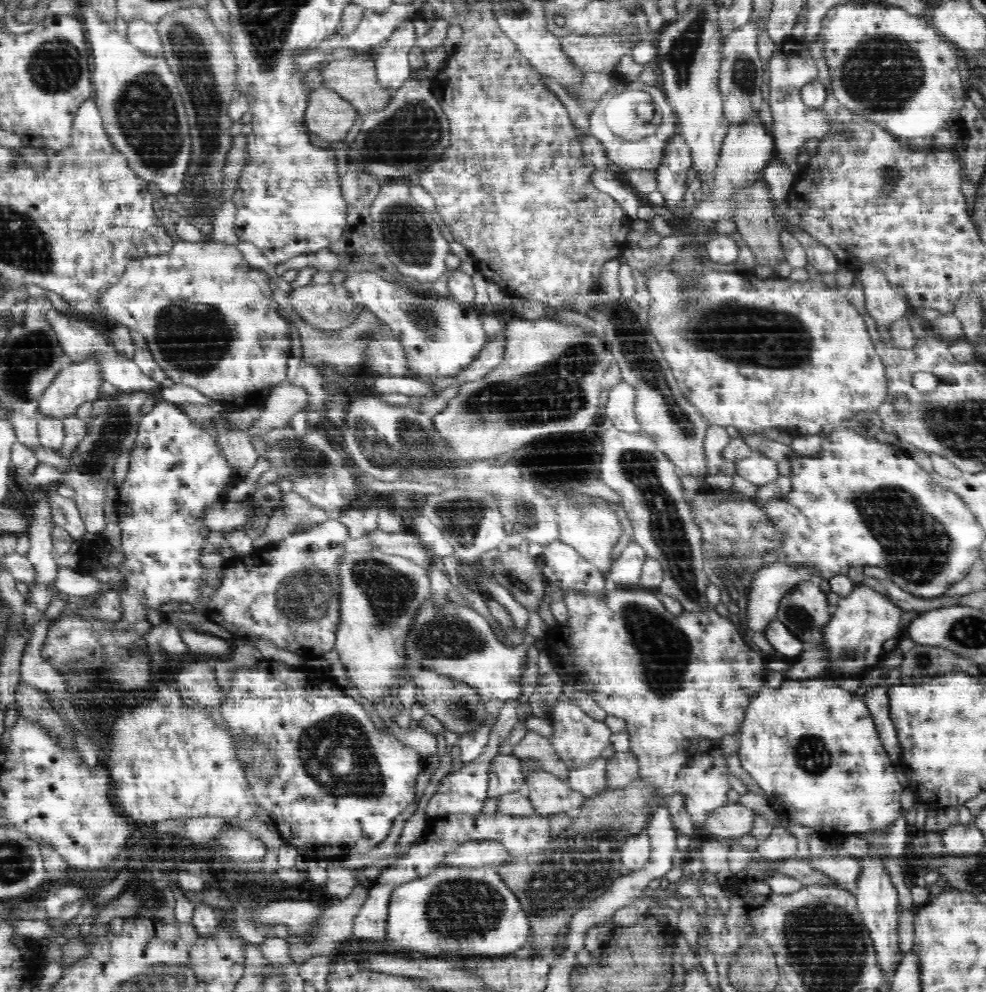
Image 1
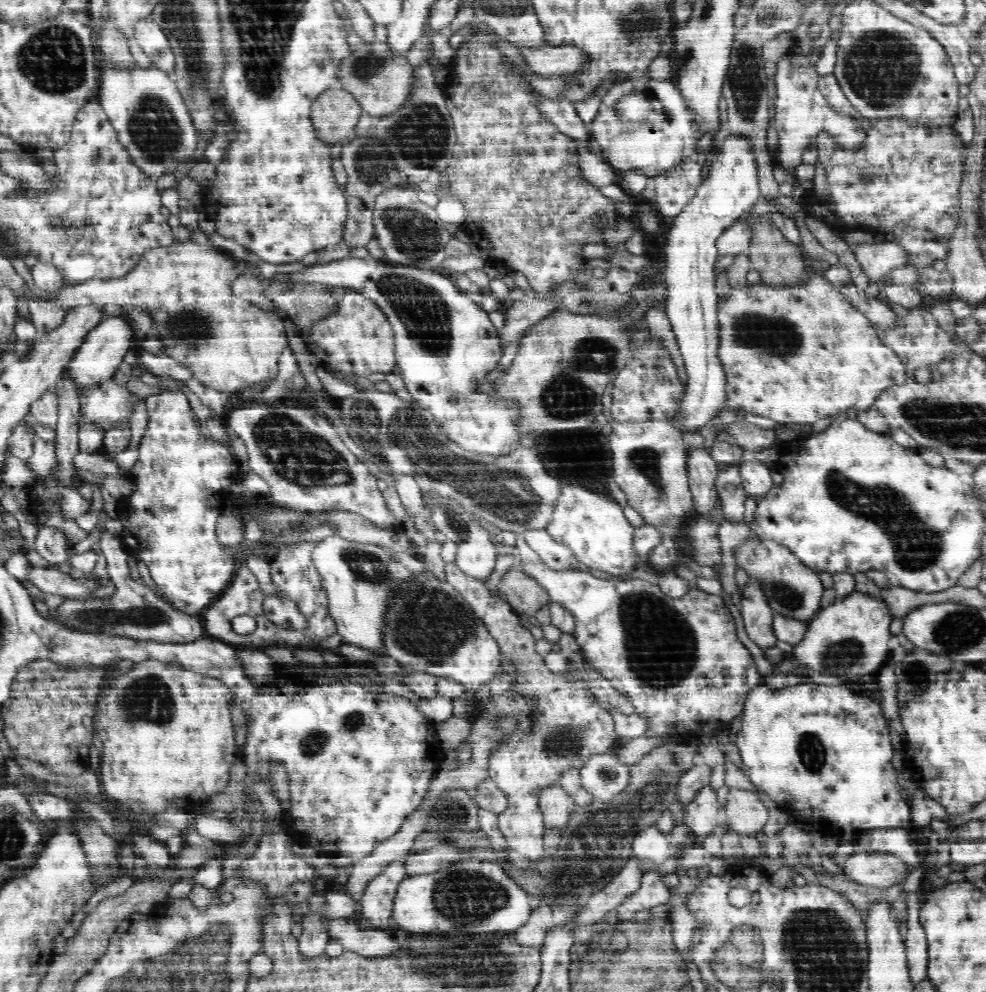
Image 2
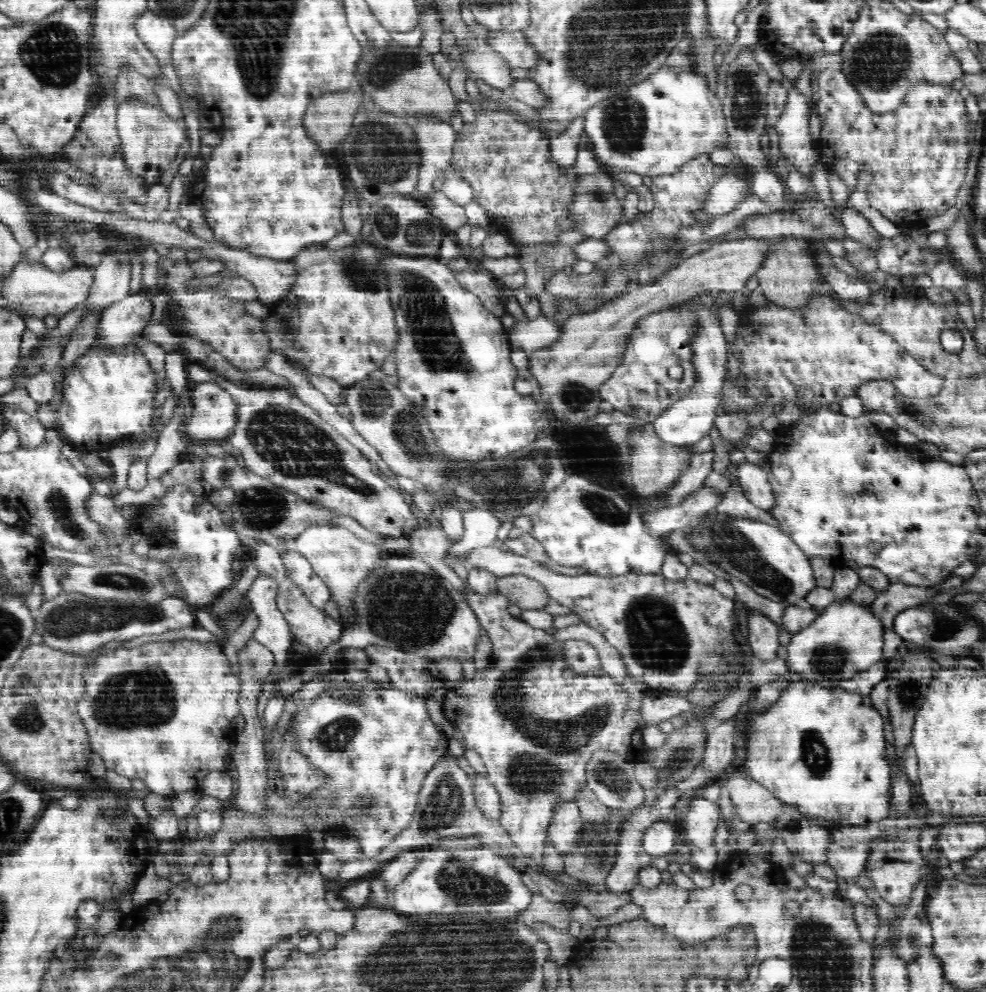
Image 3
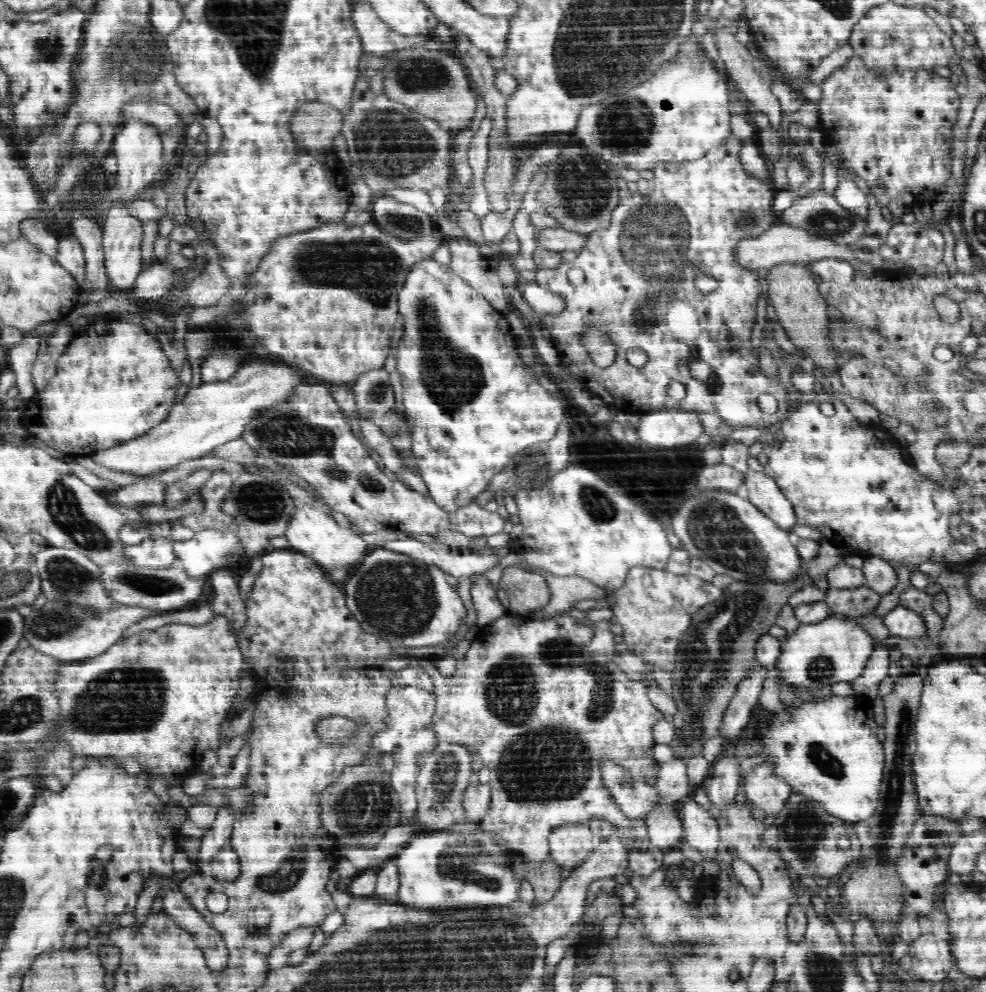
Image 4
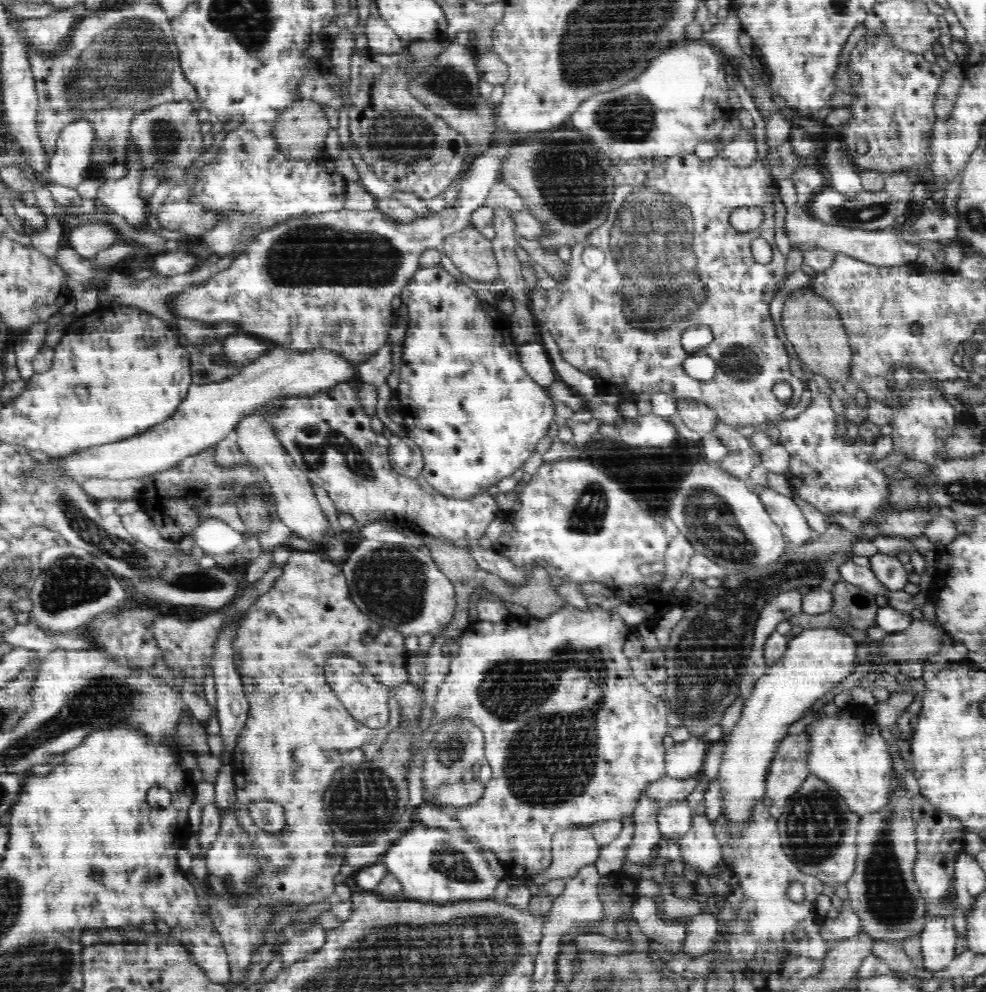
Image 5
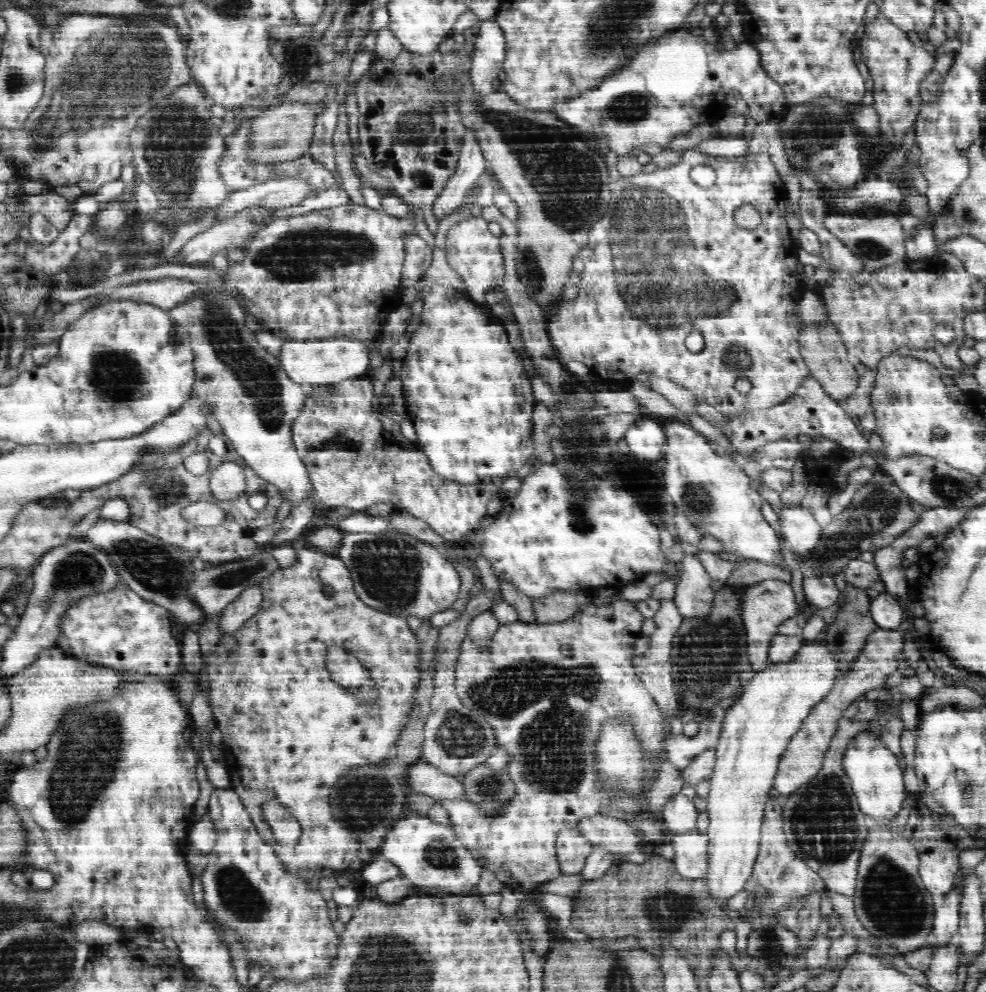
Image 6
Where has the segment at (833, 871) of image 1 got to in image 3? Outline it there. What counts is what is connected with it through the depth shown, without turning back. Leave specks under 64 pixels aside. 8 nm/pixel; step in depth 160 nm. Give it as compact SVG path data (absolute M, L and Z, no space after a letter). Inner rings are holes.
M884 840L874 844L869 851L867 861L863 870L866 876L872 880L878 894L892 905L908 905L914 887L926 876L928 870L933 867L928 865L928 858L922 858L913 842L901 840Z

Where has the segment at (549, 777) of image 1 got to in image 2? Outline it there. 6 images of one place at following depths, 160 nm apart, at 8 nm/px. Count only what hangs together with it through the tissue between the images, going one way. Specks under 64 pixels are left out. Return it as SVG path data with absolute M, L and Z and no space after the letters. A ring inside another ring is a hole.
M558 784L541 790L541 812L546 828L564 830L577 805L570 794Z

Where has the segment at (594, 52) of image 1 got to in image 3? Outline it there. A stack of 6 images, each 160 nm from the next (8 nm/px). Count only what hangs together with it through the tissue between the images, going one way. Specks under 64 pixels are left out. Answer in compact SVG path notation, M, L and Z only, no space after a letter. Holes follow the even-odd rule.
M489 30L489 36L490 40L484 40L484 43L496 54L500 54L512 69L534 68L538 64L535 50L528 45L523 33Z

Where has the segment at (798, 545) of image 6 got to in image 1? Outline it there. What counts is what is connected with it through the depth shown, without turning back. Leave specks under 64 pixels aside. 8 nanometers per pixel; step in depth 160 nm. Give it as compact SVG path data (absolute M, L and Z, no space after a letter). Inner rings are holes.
M752 452L736 463L736 474L756 486L764 486L778 478L778 464L760 452Z

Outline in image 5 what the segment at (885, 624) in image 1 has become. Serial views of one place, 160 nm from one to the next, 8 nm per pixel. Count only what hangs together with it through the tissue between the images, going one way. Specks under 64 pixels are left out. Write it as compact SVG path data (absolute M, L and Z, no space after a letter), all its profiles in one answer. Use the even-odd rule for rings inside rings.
M831 628L803 629L802 632L789 639L786 652L780 660L770 665L766 675L754 682L741 710L742 718L736 724L730 738L726 740L726 752L724 752L724 760L720 766L720 779L722 779L722 789L724 789L723 819L727 824L729 838L740 838L742 832L748 830L750 821L753 820L755 807L762 803L766 794L769 766L776 756L781 744L780 740L786 736L788 724L796 722L806 712L806 708L810 708L822 694L830 691L834 684L851 676L856 669L856 656L858 656L858 643L848 633Z

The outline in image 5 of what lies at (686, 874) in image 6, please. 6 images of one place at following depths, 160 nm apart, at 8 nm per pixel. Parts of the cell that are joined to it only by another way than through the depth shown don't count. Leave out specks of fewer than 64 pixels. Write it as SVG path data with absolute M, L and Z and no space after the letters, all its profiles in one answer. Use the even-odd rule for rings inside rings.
M694 815L690 830L677 838L676 843L680 848L680 860L684 864L684 868L689 867L694 872L709 872L710 869L718 864L722 859L722 846L720 839L714 832L712 821L705 816Z

